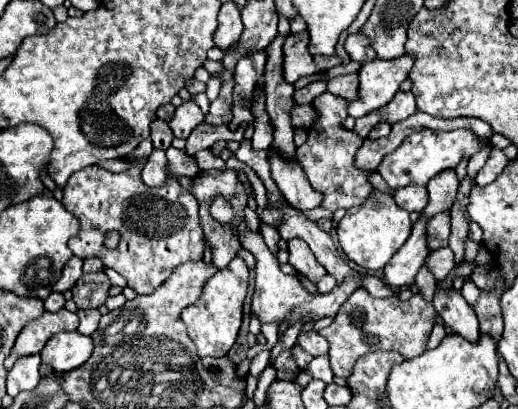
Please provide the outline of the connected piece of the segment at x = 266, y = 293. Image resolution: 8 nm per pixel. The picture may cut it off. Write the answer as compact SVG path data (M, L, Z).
M242 219L238 225L232 225L234 233L238 235L238 241L240 245L250 251L254 257L256 257L256 291L254 291L254 299L252 299L252 309L258 313L260 317L260 323L266 325L266 323L272 323L272 321L278 321L278 323L284 323L284 321L290 321L290 323L296 323L298 319L304 317L304 321L314 321L314 319L322 319L322 317L328 317L328 315L334 315L338 313L340 305L356 291L362 287L362 281L360 277L356 275L350 275L346 277L340 285L336 285L336 289L332 289L330 293L326 295L312 295L308 293L296 275L284 275L280 271L280 263L278 263L278 257L266 247L262 235L258 231L250 231L248 225L246 225L246 219Z

